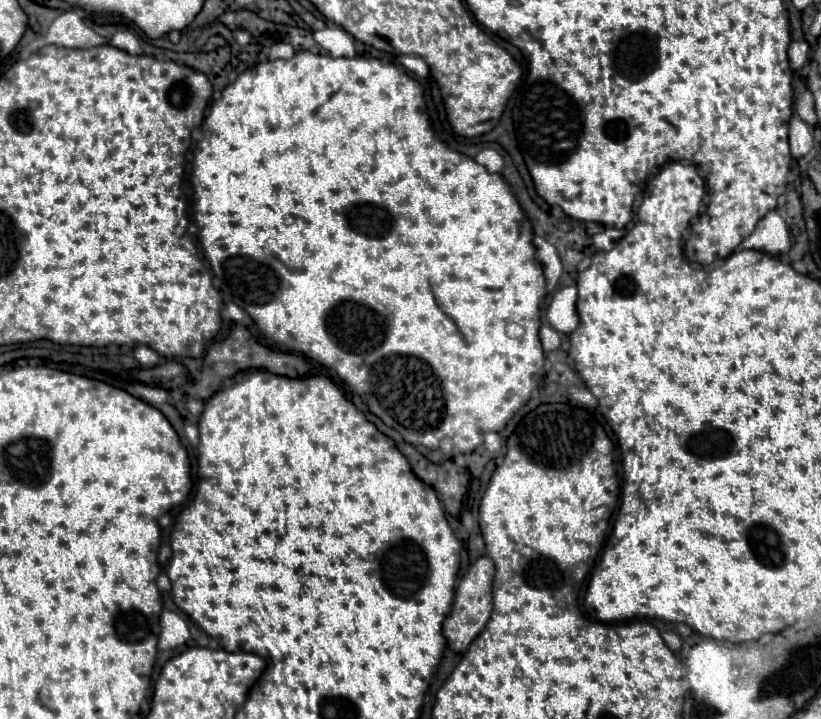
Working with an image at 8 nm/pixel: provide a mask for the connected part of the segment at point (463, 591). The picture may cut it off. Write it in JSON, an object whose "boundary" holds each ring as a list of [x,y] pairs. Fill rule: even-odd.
{"boundary":[[[480,557],[468,573],[462,577],[460,585],[456,587],[456,599],[452,605],[452,613],[446,617],[442,625],[442,633],[448,641],[448,647],[454,653],[464,653],[468,645],[480,635],[484,625],[488,623],[492,611],[492,577],[494,577],[494,563],[490,557]]]}

